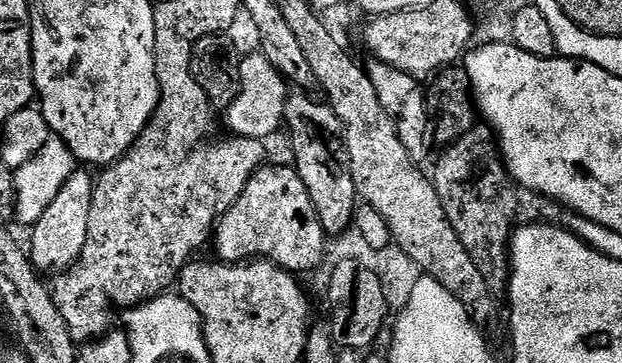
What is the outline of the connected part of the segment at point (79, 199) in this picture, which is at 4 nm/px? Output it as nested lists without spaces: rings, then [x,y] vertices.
[[[74,168],[73,174],[55,195],[47,211],[31,226],[33,233],[27,240],[27,252],[33,262],[33,268],[45,275],[53,275],[58,271],[70,269],[81,257],[83,247],[87,243],[87,219],[91,219],[91,199],[95,177],[88,168]]]

